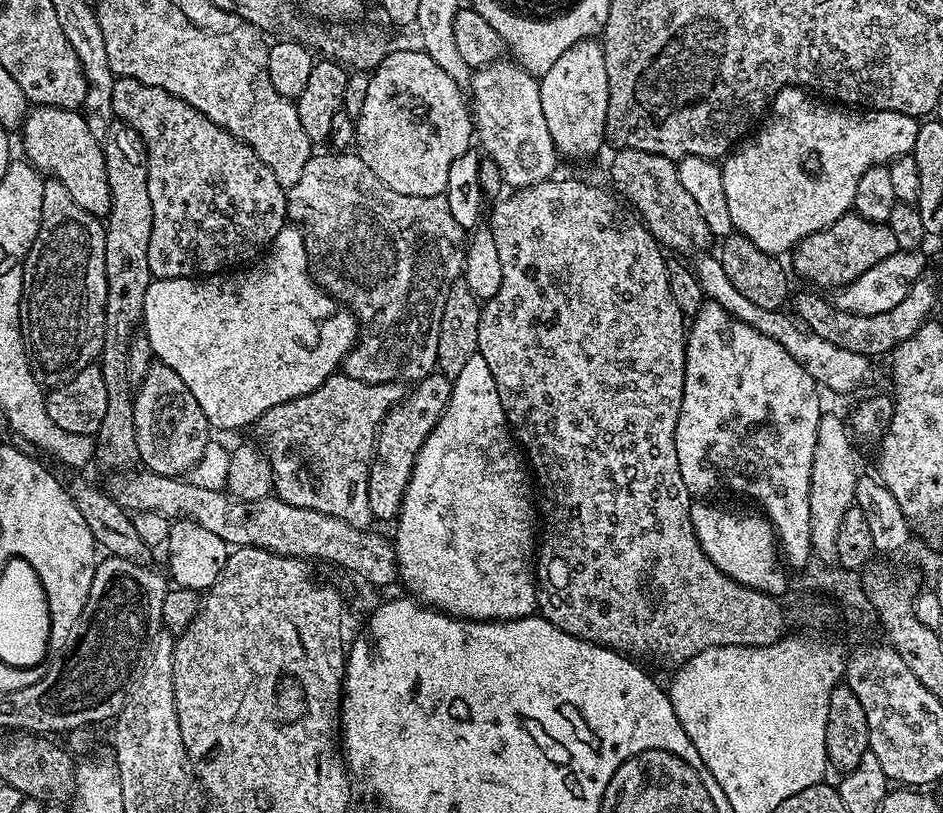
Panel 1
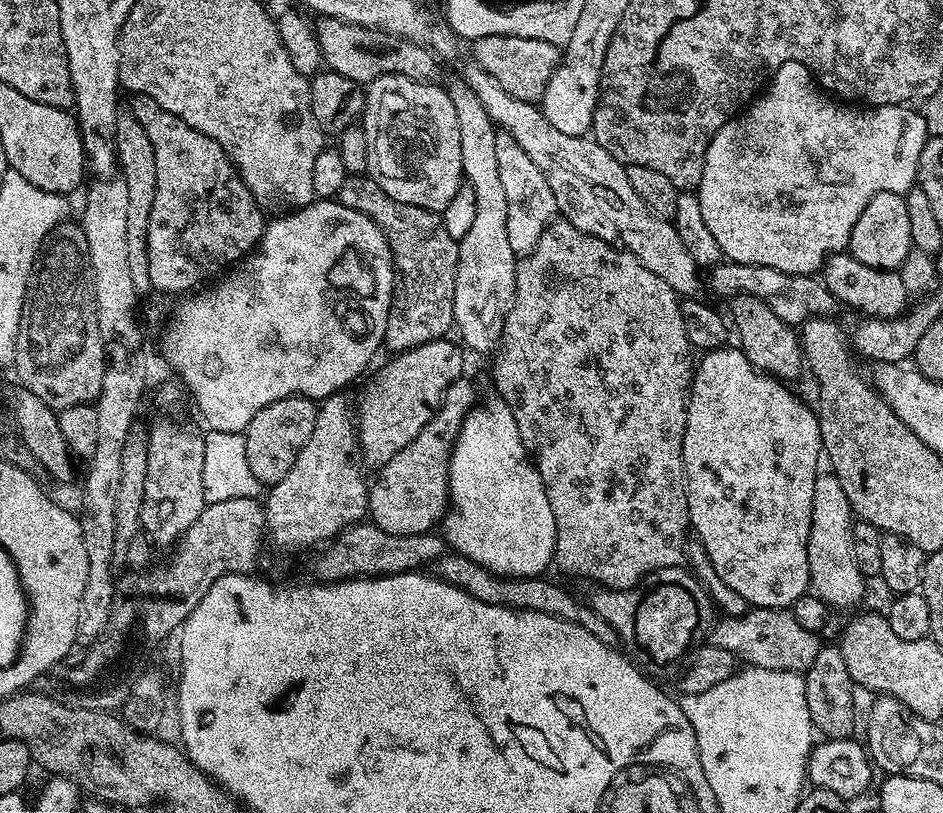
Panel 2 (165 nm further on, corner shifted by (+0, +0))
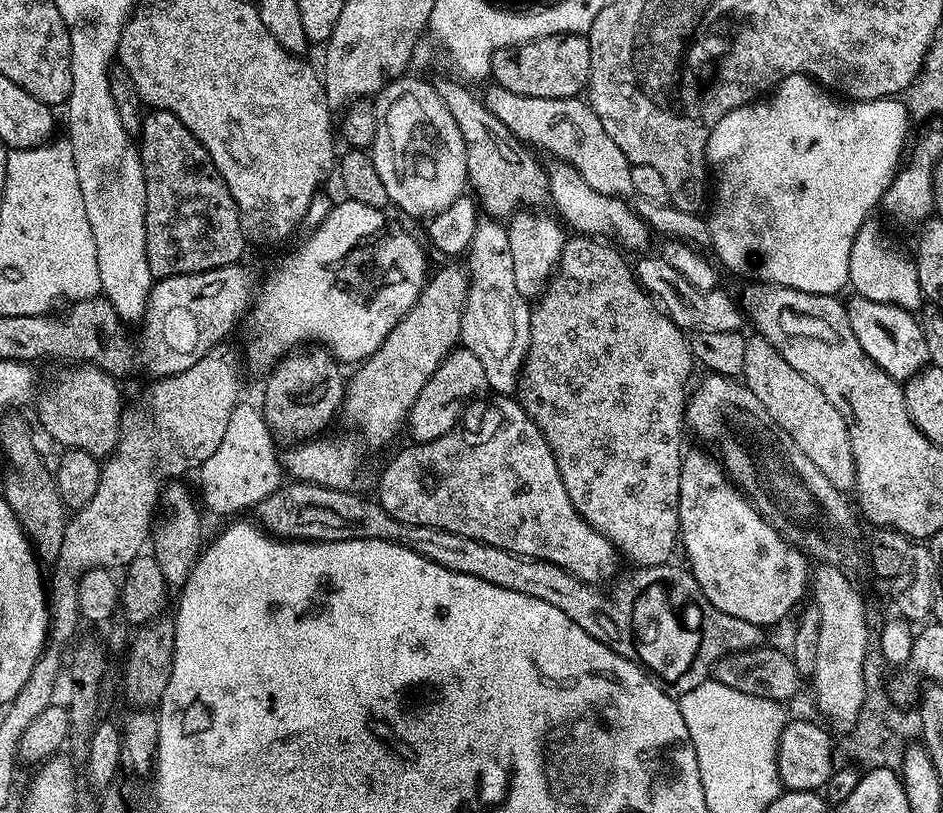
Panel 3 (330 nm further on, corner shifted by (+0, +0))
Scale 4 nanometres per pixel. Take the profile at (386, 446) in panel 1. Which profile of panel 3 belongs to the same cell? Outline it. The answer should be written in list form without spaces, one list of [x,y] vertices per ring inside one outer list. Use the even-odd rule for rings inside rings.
[[[492,394],[489,400],[476,398],[469,403],[461,416],[459,424],[451,432],[442,434],[433,440],[421,440],[409,443],[409,448],[404,448],[388,465],[384,468],[384,473],[380,476],[380,496],[378,503],[389,512],[398,522],[406,522],[414,526],[434,526],[438,530],[450,530],[454,534],[462,534],[466,538],[474,538],[483,544],[498,546],[498,550],[506,550],[515,556],[522,556],[525,560],[541,560],[550,562],[559,568],[565,568],[572,576],[577,576],[579,580],[593,586],[603,585],[603,580],[608,580],[616,572],[616,560],[618,553],[613,544],[604,537],[594,526],[590,526],[574,510],[570,502],[570,494],[566,494],[566,486],[562,482],[562,474],[558,474],[558,466],[546,438],[540,433],[540,427],[534,423],[524,409],[523,403],[519,399],[508,394]]]

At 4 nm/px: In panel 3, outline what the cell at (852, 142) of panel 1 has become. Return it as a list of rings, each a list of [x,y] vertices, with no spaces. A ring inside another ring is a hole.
[[[796,72],[793,76],[781,80],[763,98],[730,110],[726,118],[722,118],[714,125],[710,138],[706,142],[706,159],[709,169],[714,173],[714,196],[716,192],[712,213],[707,213],[706,216],[708,239],[710,248],[716,251],[715,259],[721,265],[724,263],[730,271],[737,272],[740,276],[748,276],[744,278],[755,277],[757,281],[768,286],[793,288],[810,294],[826,294],[827,296],[836,296],[843,288],[847,289],[849,287],[850,248],[859,228],[873,215],[872,211],[875,208],[877,211],[878,205],[883,201],[884,191],[890,186],[890,182],[901,167],[902,157],[905,155],[904,139],[908,136],[908,120],[910,121],[910,113],[903,99],[885,98],[845,102],[817,84],[811,76],[806,76],[802,72]]]

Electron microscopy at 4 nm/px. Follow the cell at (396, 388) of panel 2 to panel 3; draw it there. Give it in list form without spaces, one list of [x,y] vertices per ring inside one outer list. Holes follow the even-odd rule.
[[[457,346],[447,358],[434,370],[430,382],[422,386],[422,394],[414,402],[411,412],[408,413],[407,427],[412,427],[413,441],[433,440],[442,434],[451,432],[460,422],[473,398],[481,395],[480,391],[488,388],[486,382],[486,370],[482,370],[482,362],[470,354],[470,350],[463,346]]]

